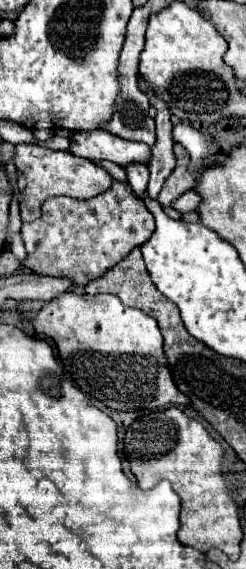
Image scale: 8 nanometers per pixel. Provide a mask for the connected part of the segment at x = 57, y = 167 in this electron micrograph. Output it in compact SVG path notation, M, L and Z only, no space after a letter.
M16 145L16 167L26 175L26 189L22 191L24 201L20 203L22 221L36 221L42 215L42 203L48 197L66 195L72 199L92 199L112 187L112 175L106 169L98 167L90 159L80 159L70 151L52 151L40 145Z

